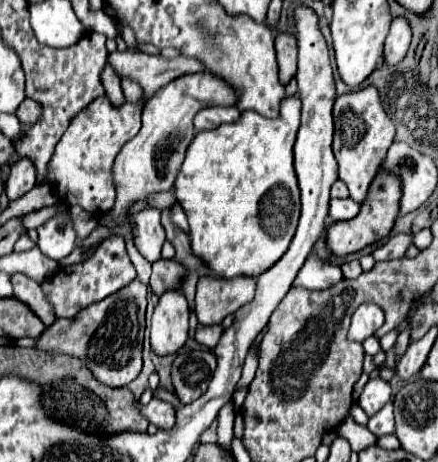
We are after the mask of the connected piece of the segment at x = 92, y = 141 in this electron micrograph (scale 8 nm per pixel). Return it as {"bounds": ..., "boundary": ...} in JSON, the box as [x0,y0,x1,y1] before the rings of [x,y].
{"bounds":[49,96,145,214],"boundary":[[[101,96],[71,120],[49,162],[49,182],[61,196],[67,194],[69,206],[81,206],[89,214],[105,214],[113,208],[117,198],[113,162],[121,146],[139,132],[143,104],[145,96],[141,102],[123,102],[121,106],[113,106],[107,96]]]}

